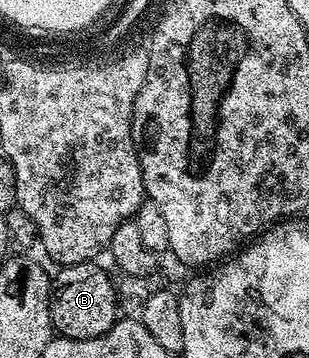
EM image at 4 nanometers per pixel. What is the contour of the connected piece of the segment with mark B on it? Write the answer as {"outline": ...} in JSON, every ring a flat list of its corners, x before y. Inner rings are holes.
{"outline":[[90,262,87,264,67,264,60,269,58,276,54,275,51,280,51,291,49,294,49,313,51,314,51,322,53,323,53,331,57,336,66,336,72,340,86,340,87,338,99,338,107,330,111,330,111,326,117,323,119,313,117,313,117,304,119,305,119,292,115,287,115,280,108,276,103,269,100,268,100,263]]}

